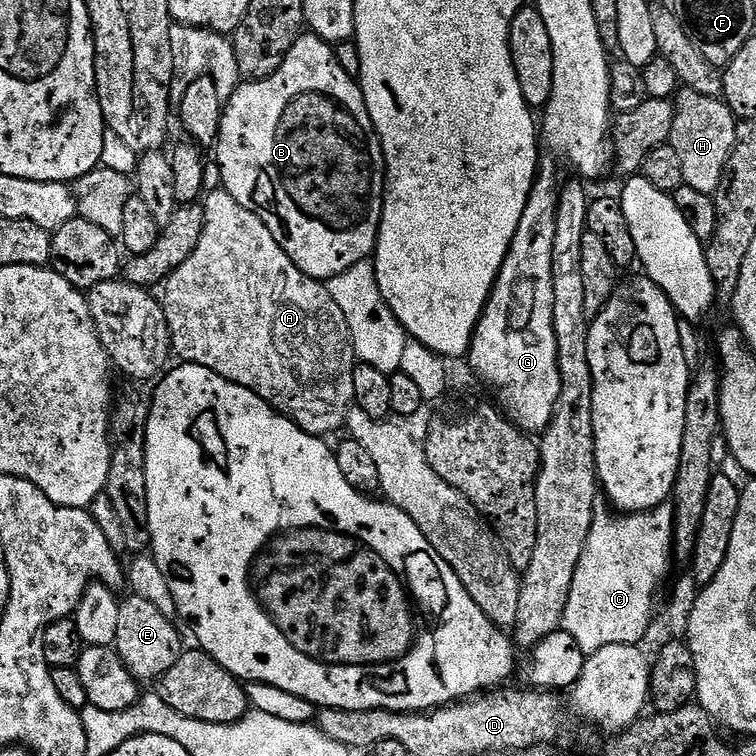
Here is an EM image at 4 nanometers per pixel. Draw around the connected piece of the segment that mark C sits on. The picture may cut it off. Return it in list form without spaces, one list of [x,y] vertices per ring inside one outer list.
[[[671,503],[660,504],[649,512],[617,514],[607,511],[597,511],[592,519],[582,558],[578,558],[578,570],[574,570],[574,582],[562,623],[563,631],[568,632],[586,654],[602,650],[602,646],[641,643],[640,639],[647,634],[648,623],[652,620],[652,599],[656,596],[656,587],[667,574],[668,567],[674,564],[676,510]]]

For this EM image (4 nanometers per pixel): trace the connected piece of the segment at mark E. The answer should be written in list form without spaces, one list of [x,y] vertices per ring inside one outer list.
[[[126,595],[120,600],[118,610],[118,632],[114,643],[116,653],[122,658],[126,670],[138,682],[155,682],[160,679],[185,651],[186,645],[180,641],[180,632],[175,628],[173,619],[166,617],[154,603],[140,596]]]

